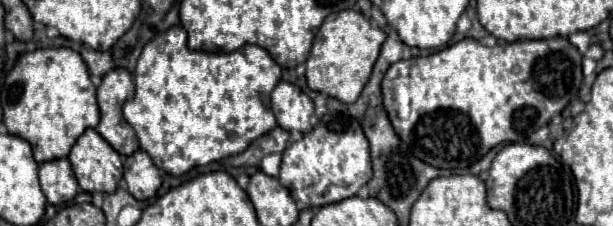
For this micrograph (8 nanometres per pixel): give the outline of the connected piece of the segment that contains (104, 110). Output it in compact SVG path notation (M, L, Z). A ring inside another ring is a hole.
M114 68L102 76L102 84L98 86L100 124L96 132L122 156L130 156L140 148L132 126L122 116L122 104L132 96L134 82L128 70Z

